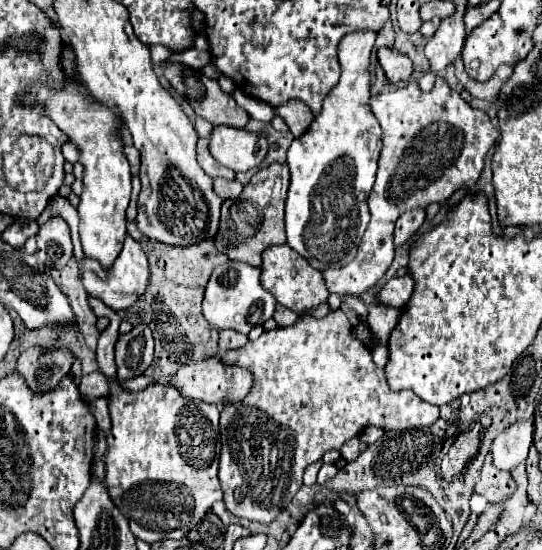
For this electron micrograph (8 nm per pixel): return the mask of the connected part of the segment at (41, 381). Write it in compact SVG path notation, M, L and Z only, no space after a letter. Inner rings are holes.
M27 348L17 360L17 374L23 376L33 392L53 392L69 374L73 356L65 350Z

